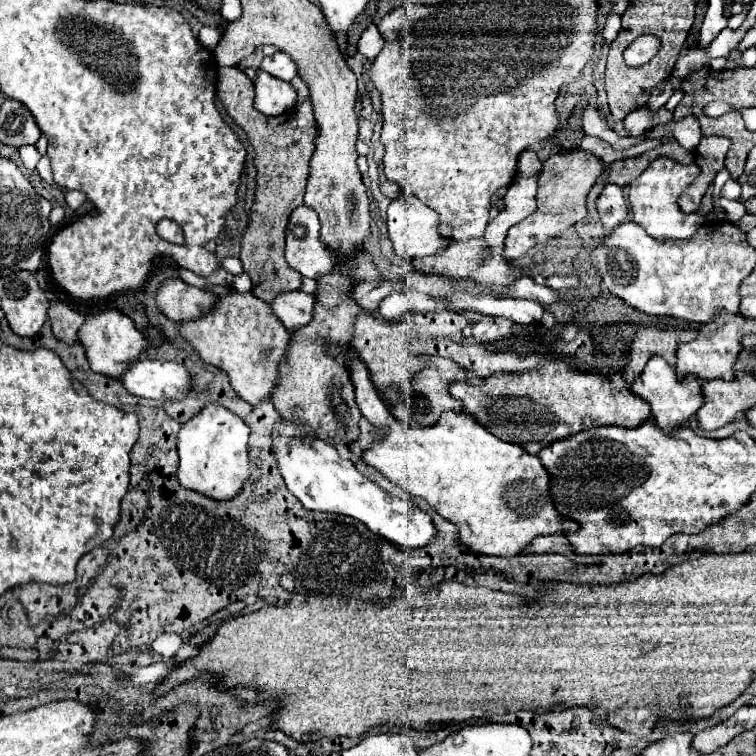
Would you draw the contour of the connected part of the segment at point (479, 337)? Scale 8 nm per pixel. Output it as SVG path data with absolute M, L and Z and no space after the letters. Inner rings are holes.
M482 315L480 321L472 323L472 335L476 341L496 341L506 335L510 335L514 321L506 317L492 317L492 315Z

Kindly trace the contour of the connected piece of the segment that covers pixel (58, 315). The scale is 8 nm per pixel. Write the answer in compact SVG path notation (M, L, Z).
M52 299L50 309L48 309L48 317L52 321L52 331L60 341L66 341L66 343L78 341L76 331L84 323L84 317L72 305L68 305L66 301Z

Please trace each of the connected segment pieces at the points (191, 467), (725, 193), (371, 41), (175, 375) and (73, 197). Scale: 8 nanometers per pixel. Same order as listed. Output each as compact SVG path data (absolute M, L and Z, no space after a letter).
M210 403L200 409L192 419L188 419L180 433L178 433L178 479L180 485L186 489L194 489L204 493L212 499L232 499L242 489L244 481L250 475L248 463L248 425L238 417L232 415L224 405Z
M728 179L722 187L722 197L726 199L740 199L740 183L734 179Z
M370 25L370 27L362 33L362 37L360 37L360 41L358 41L358 51L376 57L376 55L380 53L380 49L382 49L382 43L384 43L384 41L382 41L382 35L380 35L378 27L376 27L376 25Z
M138 359L120 381L132 395L144 399L180 399L192 389L186 367L174 361Z
M66 191L66 207L78 209L82 203L86 203L86 195L82 191Z

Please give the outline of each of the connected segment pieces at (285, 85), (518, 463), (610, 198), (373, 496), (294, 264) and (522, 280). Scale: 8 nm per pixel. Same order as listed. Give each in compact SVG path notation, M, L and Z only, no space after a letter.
M256 69L254 107L264 115L282 115L296 103L296 91L288 81L280 81L262 69Z
M352 359L350 367L352 383L356 387L356 403L362 415L372 423L376 431L374 441L362 455L364 463L380 471L384 477L388 477L392 483L400 485L408 493L426 499L426 503L434 511L438 511L444 519L452 521L452 525L458 527L458 541L462 545L468 545L472 551L484 555L512 557L522 553L524 547L538 535L554 535L566 529L578 529L572 519L566 519L556 513L548 493L548 473L542 467L538 455L530 455L522 447L494 437L468 413L444 411L438 423L430 427L410 427L396 415L392 415L392 411L382 403L376 393L376 387L370 381L366 365L360 359Z
M606 185L596 201L596 209L600 213L600 221L604 223L604 227L614 229L628 215L628 201L624 189L618 185Z
M292 407L288 415L290 417L284 417L280 427L272 433L272 453L286 481L286 487L306 509L354 517L362 521L372 533L384 537L402 551L426 547L434 539L436 529L426 511L418 509L414 503L394 499L374 481L356 471L352 461L342 459L332 443L318 439L306 423L298 421L298 407Z
M306 205L296 207L288 219L286 261L292 269L310 279L332 273L338 263L336 255L330 253L320 241L318 215Z
M522 275L514 283L510 283L504 289L504 295L506 297L518 297L518 299L532 299L544 307L558 301L558 295L552 289L546 289L546 285L534 283L534 279L528 275Z

